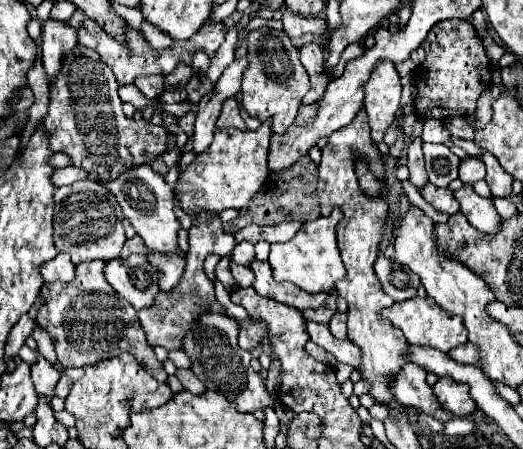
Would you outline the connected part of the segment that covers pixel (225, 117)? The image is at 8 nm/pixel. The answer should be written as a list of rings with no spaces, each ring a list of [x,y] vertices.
[[[229,98],[223,102],[223,110],[221,110],[221,116],[217,120],[217,128],[229,128],[229,126],[239,128],[239,130],[247,128],[241,114],[239,114],[239,104],[235,98]]]

